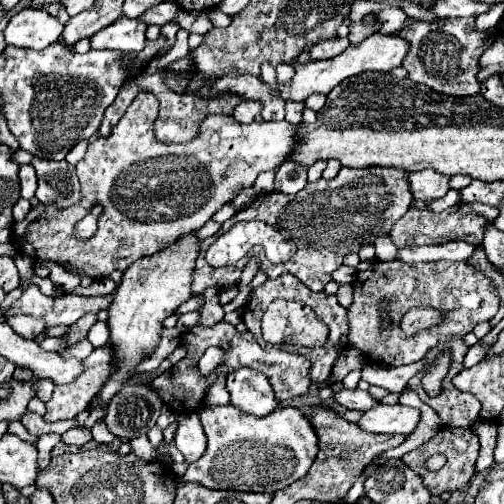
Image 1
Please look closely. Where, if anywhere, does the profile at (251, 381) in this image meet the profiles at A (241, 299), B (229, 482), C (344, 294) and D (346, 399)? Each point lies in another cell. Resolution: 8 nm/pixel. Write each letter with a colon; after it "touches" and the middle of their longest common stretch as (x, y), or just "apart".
A: apart
B: touches (251, 414)
C: apart
D: apart

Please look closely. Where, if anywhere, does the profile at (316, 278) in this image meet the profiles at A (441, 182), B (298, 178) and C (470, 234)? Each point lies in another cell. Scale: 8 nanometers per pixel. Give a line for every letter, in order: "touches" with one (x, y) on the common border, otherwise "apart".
A: touches (409, 187)
B: touches (288, 193)
C: touches (398, 220)

